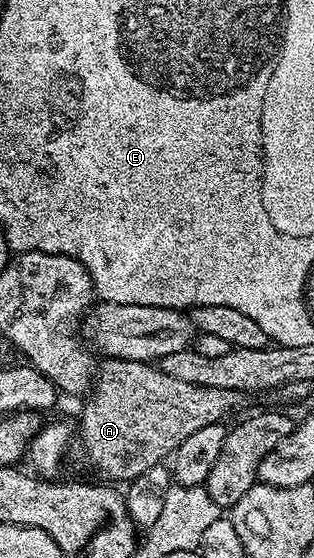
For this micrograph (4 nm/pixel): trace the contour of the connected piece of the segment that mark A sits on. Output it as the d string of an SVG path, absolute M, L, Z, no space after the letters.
M111 357L103 360L105 363L99 364L98 370L94 375L94 386L91 388L90 394L87 396L88 404L84 407L84 412L80 415L80 427L78 423L78 443L84 446L84 455L88 458L88 463L100 475L105 475L105 480L116 481L112 479L125 479L131 481L139 477L140 474L145 473L146 469L151 466L158 466L163 464L165 460L173 455L178 449L178 445L182 445L182 441L186 441L186 437L190 437L190 433L198 433L198 429L206 429L206 425L214 425L221 421L227 420L227 415L239 405L243 399L246 399L245 392L235 391L234 389L220 389L198 387L190 384L188 381L178 380L175 377L170 377L169 374L160 370L159 366L152 363L139 363L138 361L130 361L129 359L113 359Z

